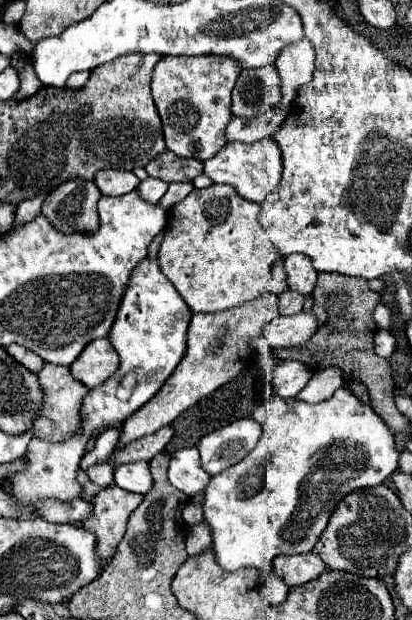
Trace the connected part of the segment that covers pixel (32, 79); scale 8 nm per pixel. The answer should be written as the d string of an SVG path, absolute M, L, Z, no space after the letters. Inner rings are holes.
M28 64L22 72L20 72L20 92L16 94L16 100L24 100L24 98L28 98L28 96L32 96L34 92L38 92L40 90L40 86L42 86L42 82L38 80L38 76L34 74L34 68L32 68L32 64Z

